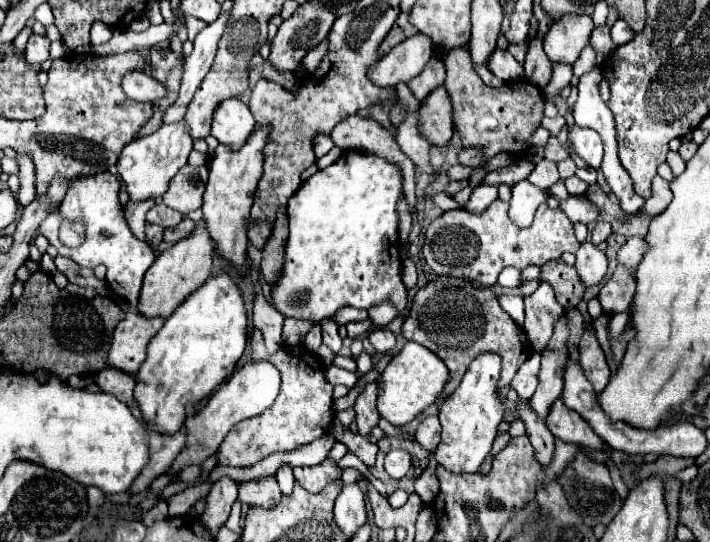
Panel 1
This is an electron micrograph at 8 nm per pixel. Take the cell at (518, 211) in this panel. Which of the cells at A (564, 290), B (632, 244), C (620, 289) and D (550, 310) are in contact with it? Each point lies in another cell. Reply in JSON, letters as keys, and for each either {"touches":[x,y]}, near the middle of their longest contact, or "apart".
{"A":"apart","B":"apart","C":"apart","D":"apart"}

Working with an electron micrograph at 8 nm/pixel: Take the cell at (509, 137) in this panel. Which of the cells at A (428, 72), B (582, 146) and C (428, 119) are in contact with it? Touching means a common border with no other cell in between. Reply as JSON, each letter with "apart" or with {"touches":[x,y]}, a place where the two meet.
{"A":{"touches":[445,70]},"B":"apart","C":{"touches":[451,106]}}

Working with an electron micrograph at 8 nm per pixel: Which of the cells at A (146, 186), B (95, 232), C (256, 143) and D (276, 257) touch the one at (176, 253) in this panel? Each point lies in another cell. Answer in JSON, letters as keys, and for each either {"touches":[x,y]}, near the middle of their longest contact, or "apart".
{"A":"apart","B":{"touches":[142,282]},"C":{"touches":[209,235]},"D":"apart"}

